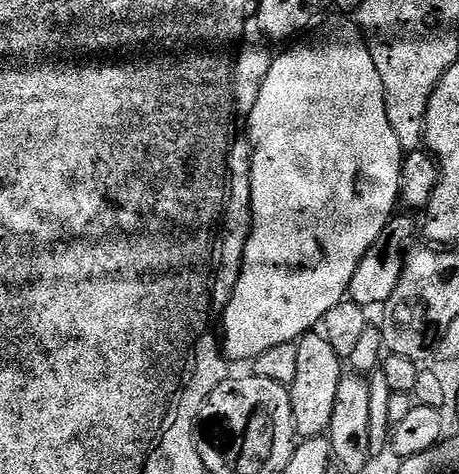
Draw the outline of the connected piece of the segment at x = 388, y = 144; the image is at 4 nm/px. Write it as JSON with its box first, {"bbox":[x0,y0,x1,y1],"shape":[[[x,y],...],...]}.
{"bbox":[221,18,405,361],"shape":[[[339,18],[343,19],[329,20],[312,39],[307,39],[304,43],[292,42],[288,51],[272,58],[259,86],[253,113],[247,119],[247,137],[251,144],[251,232],[245,245],[243,268],[237,277],[237,285],[221,316],[221,346],[223,354],[231,361],[254,361],[258,355],[265,353],[265,349],[296,342],[302,335],[318,328],[325,313],[329,313],[333,305],[344,302],[349,281],[353,281],[353,273],[357,273],[361,257],[365,257],[373,241],[381,237],[381,229],[385,229],[397,211],[399,171],[403,168],[405,152],[401,141],[397,141],[397,133],[393,133],[393,125],[389,125],[389,113],[385,109],[385,85],[381,85],[381,73],[377,73],[377,65],[373,65],[373,57],[358,22],[351,20],[350,23],[347,20],[350,18]]]}

